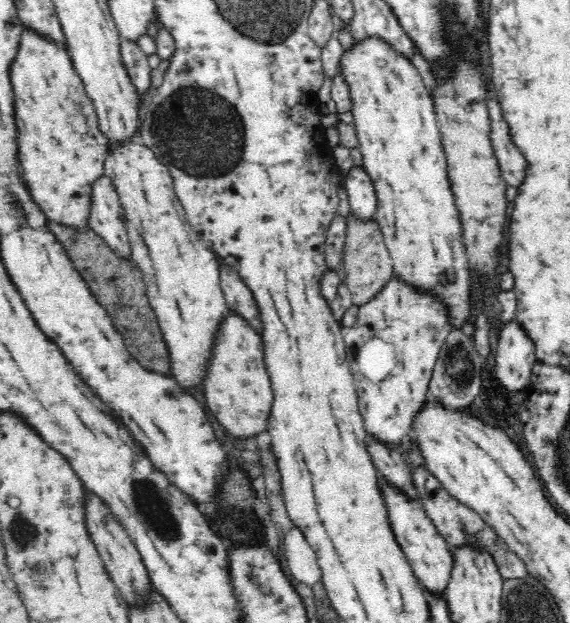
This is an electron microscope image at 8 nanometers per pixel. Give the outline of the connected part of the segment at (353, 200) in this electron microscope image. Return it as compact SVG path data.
M352 167L346 174L344 189L352 217L361 223L375 220L377 196L372 179L363 167Z

